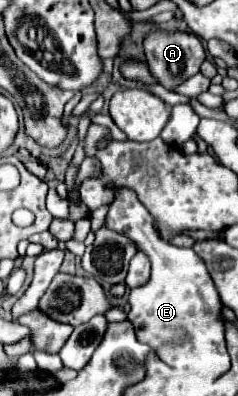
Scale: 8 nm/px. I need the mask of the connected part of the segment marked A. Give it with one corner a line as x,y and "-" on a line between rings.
156,31
156,33
150,33
146,37
144,49
146,49
146,63
148,63
148,69
150,69
152,77
162,87
166,87
168,91
174,91
188,77
196,75
200,71
202,61
206,59
206,51
202,47
202,41
194,33
164,33
164,31

